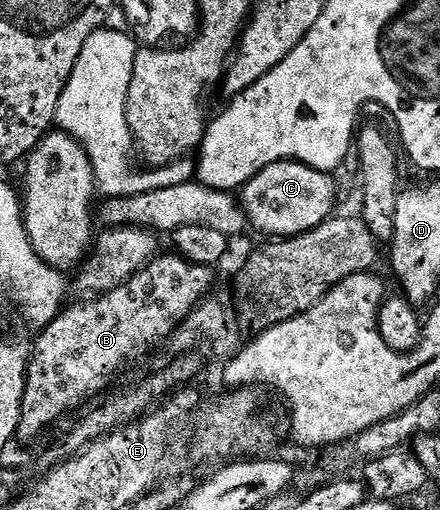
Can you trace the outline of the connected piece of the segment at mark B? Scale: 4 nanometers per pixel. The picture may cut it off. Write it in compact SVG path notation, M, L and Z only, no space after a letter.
M159 253L141 267L124 285L106 291L102 295L83 298L83 303L63 306L56 318L41 328L42 331L32 343L30 368L26 370L26 388L22 420L18 426L17 438L34 439L42 435L53 423L58 423L69 411L74 411L85 399L102 391L133 359L153 349L157 343L171 338L185 323L191 311L207 298L214 283L215 268L196 265L177 253Z

